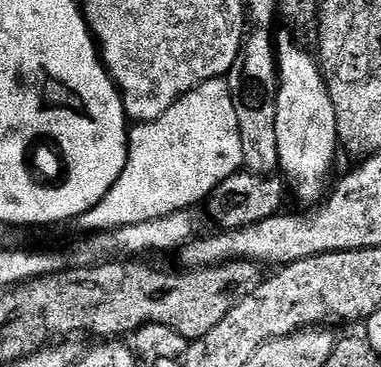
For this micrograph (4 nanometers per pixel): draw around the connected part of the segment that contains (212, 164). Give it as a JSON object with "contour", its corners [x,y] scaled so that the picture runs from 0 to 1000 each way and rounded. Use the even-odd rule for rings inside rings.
{"contour":[[[591,213],[549,215],[493,256],[472,262],[420,319],[396,335],[365,335],[336,357],[331,447],[294,515],[260,553],[205,589],[199,616],[215,635],[302,629],[325,613],[367,613],[367,602],[409,602],[465,575],[507,567],[507,553],[538,548],[598,482],[638,463],[630,417],[630,341],[619,341],[619,297],[609,297],[609,253],[598,253]]]}

